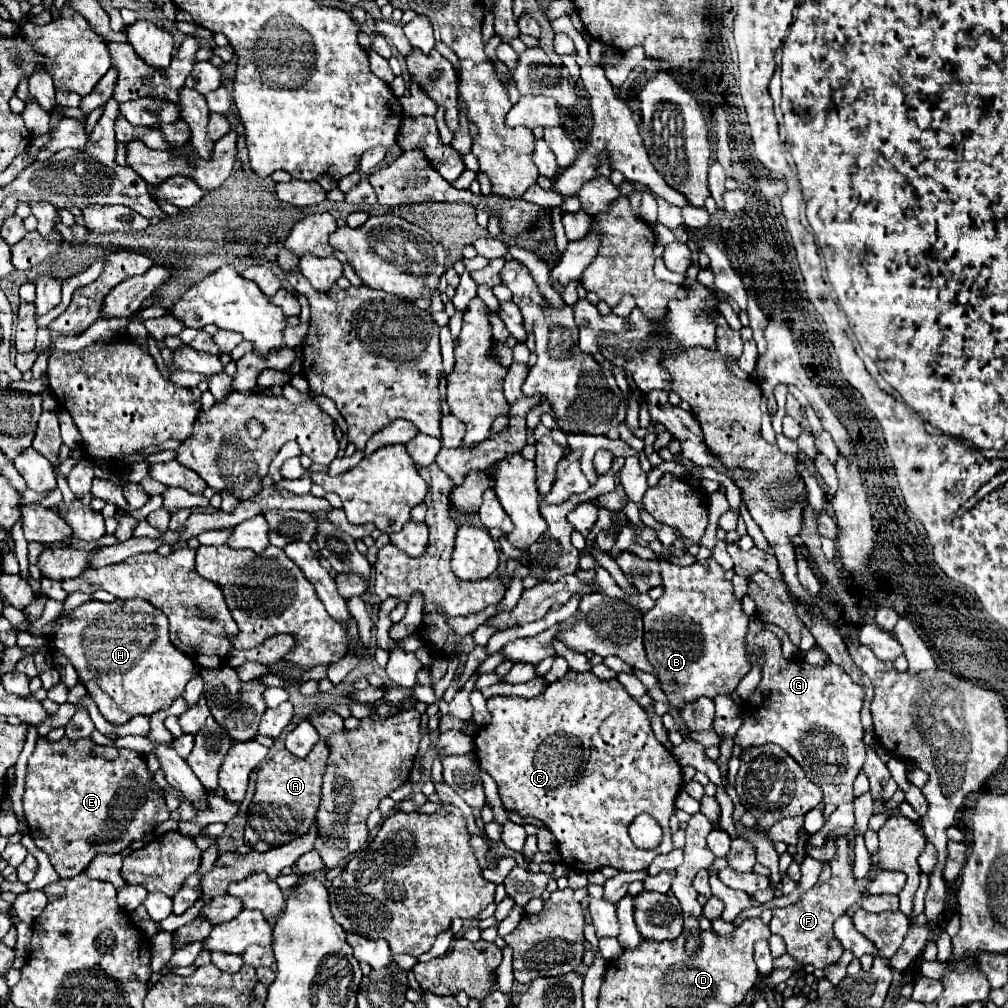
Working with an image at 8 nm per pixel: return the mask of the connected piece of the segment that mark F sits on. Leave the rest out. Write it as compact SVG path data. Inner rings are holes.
M844 834L836 838L836 854L830 860L832 878L828 882L816 882L814 888L808 890L806 894L802 894L798 902L794 902L786 908L774 910L774 916L770 922L770 932L784 938L788 954L794 956L798 964L804 964L804 966L812 964L814 968L826 968L826 966L838 962L844 952L842 944L834 938L832 924L836 922L836 918L840 918L848 908L852 908L866 894L866 886L874 878L874 872L876 872L876 866L872 864L870 872L868 872L868 880L866 878L856 880L852 874L854 856L850 854L848 846L850 846L850 842Z

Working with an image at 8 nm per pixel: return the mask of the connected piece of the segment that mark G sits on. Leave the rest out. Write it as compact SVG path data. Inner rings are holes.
M770 630L760 632L758 636L748 634L746 640L748 640L746 646L748 646L750 662L754 662L758 650L764 648L766 664L762 668L760 686L750 694L750 700L744 704L744 724L740 726L734 742L742 748L760 746L768 742L782 746L806 770L812 782L816 782L822 788L824 804L838 806L842 802L852 802L854 800L852 784L866 760L866 746L862 742L864 728L860 722L860 710L864 702L862 686L854 684L852 678L840 666L834 666L832 662L828 662L826 666L810 666L808 662L802 662L802 660L784 660L780 642L776 634L772 634Z

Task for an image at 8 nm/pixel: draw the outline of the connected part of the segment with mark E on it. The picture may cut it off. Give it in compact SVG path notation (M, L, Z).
M66 736L58 742L38 738L36 750L28 760L24 814L30 836L34 838L36 846L48 854L60 878L70 878L84 872L96 854L122 852L132 840L144 838L154 830L154 826L166 822L170 816L164 796L154 792L150 786L150 774L144 756L128 748L100 746L90 738L70 740Z

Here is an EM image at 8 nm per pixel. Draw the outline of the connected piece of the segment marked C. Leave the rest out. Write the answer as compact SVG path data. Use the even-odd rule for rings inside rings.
M568 672L564 678L548 684L544 688L544 692L536 698L520 698L520 696L494 696L488 700L488 710L492 714L492 720L488 726L484 726L484 730L478 732L478 736L474 738L474 746L476 746L476 756L478 756L478 762L480 762L480 768L484 772L488 772L494 782L498 784L498 794L502 798L502 804L508 812L516 812L520 814L522 818L538 818L542 820L548 830L556 836L556 842L558 842L558 852L560 852L560 858L562 862L570 868L570 870L576 870L576 872L594 872L602 866L614 866L622 872L636 872L636 870L646 870L650 866L650 862L660 856L660 854L666 854L670 852L674 846L672 846L672 834L670 834L670 828L668 828L668 820L672 816L672 810L674 810L674 798L676 794L680 792L682 788L682 768L680 764L676 762L676 758L670 754L670 750L666 750L654 736L652 732L652 726L650 726L650 718L646 714L646 710L624 690L624 686L618 682L618 680L598 680L592 672ZM638 814L650 814L660 826L662 826L662 844L652 848L652 850L642 850L642 848L636 848L630 834L628 834L628 826L632 824L632 820L638 816Z

